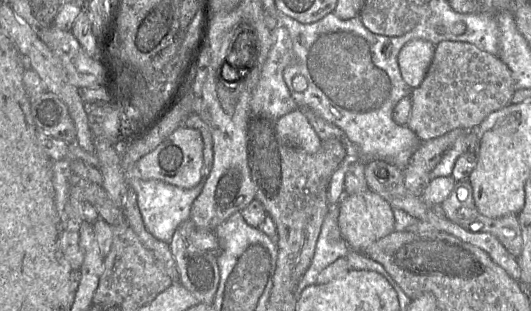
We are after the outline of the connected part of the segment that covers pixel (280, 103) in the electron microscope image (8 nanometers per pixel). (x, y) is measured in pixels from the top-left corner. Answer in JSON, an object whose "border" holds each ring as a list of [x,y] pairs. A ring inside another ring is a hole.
{"border":[[[278,26],[271,31],[273,44],[252,92],[250,105],[252,111],[267,113],[279,119],[298,108],[283,79],[284,69],[293,63],[294,52],[285,27]]]}

